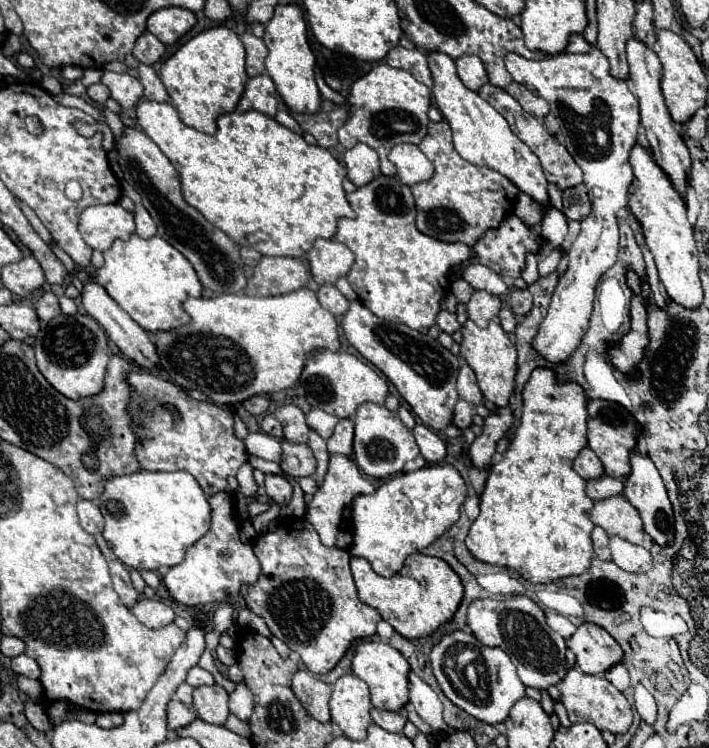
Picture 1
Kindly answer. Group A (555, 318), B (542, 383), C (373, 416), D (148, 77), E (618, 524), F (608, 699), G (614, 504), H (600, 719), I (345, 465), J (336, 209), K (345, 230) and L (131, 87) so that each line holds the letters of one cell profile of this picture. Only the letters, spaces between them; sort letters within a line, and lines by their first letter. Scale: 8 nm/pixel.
A
B
C
D
E G
F H
I
J
K
L

